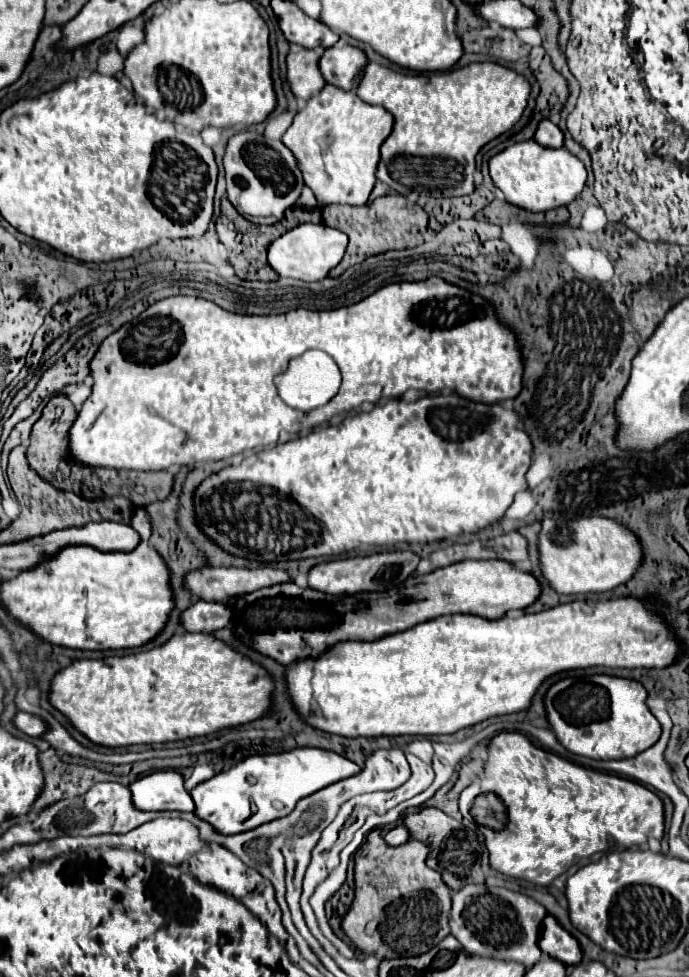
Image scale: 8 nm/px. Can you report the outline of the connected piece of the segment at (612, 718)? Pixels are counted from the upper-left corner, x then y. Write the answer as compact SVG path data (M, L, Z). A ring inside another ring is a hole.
M578 676L556 682L546 694L548 722L564 748L594 760L620 760L654 746L662 734L660 722L646 706L646 688L618 676Z

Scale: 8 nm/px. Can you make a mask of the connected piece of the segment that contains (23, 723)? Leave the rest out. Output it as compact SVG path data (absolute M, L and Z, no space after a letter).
M18 712L14 718L14 724L18 730L22 730L28 736L42 736L46 734L46 722L40 716L28 714L28 712Z

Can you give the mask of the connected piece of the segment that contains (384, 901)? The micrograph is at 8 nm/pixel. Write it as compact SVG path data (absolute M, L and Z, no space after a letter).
M372 830L366 842L354 856L356 862L356 896L342 920L342 930L348 938L352 938L354 946L378 960L388 958L404 958L404 956L418 956L434 948L442 942L448 932L448 912L450 912L450 888L444 884L442 876L426 866L428 848L418 840L408 840L402 846L388 846L378 830Z

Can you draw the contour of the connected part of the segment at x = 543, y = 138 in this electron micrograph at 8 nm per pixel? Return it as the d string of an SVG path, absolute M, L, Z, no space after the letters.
M550 120L540 122L534 140L544 148L562 148L562 144L564 144L564 136L562 136L560 128Z

